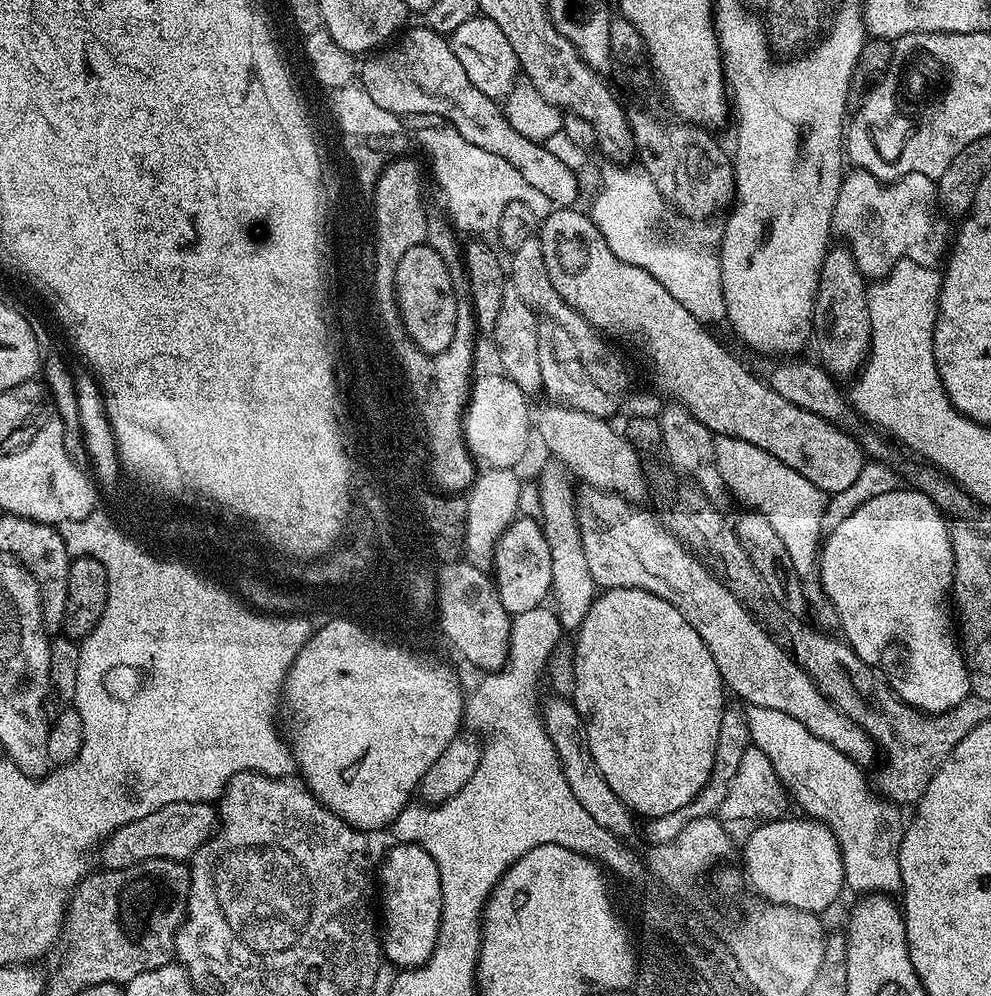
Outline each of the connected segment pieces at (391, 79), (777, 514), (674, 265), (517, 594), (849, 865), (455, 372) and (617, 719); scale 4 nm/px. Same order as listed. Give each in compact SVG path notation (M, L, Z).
M409 27L395 43L369 55L365 59L369 60L359 65L358 80L370 98L374 98L382 110L397 118L410 114L440 115L458 130L458 134L462 134L462 138L466 138L466 142L482 150L490 150L490 154L498 154L498 158L510 162L510 166L514 166L514 170L518 170L518 174L522 174L522 178L526 178L526 182L530 182L530 186L534 186L534 190L538 190L538 194L542 194L549 205L556 208L573 207L580 196L577 173L554 158L554 154L550 154L543 143L518 134L498 107L497 101L482 94L482 90L478 90L478 86L466 78L466 70L462 70L462 62L454 58L451 43L428 27L419 27Z
M778 458L768 459L768 517L766 522L774 526L778 538L786 546L786 554L790 554L792 568L801 578L808 578L817 571L818 549L822 543L822 516L826 501L825 493L814 486L814 482L806 482L802 474L790 470Z
M612 166L600 180L600 189L592 200L590 215L594 226L606 240L606 246L622 262L641 268L662 282L670 290L673 298L678 298L690 314L705 326L723 325L726 320L726 298L722 294L720 277L720 257L704 244L687 244L684 240L667 240L660 232L652 229L666 213L666 205L661 200L652 181L631 172L628 166Z
M521 515L512 521L496 540L496 551L492 553L490 561L491 567L496 567L494 571L494 583L496 591L500 594L502 606L509 612L515 614L534 607L543 605L549 599L552 589L551 578L551 554L550 546L544 537L544 529L539 519L531 520L530 517Z
M747 705L744 717L748 723L749 741L770 758L770 766L774 766L774 774L778 774L789 797L800 803L805 817L825 824L840 843L840 853L844 863L844 883L856 894L896 894L900 886L900 843L906 827L905 817L900 817L901 809L891 800L877 794L870 787L870 780L864 777L865 769L855 764L846 754L834 750L830 742L822 742L798 718L790 718L790 714L782 714L782 710L770 710L770 706Z
M452 266L448 269L448 273L450 282L454 286L454 298L459 311L459 327L456 331L456 338L452 345L446 346L447 353L440 356L439 359L428 361L424 357L412 356L409 358L408 353L405 353L404 360L408 376L412 379L412 388L415 388L416 396L419 397L425 419L428 420L429 432L432 433L432 447L435 449L435 468L433 468L435 475L431 479L431 483L441 493L458 494L454 492L460 492L460 494L464 494L471 488L473 480L478 475L474 457L464 442L462 427L470 381L474 376L474 371L472 372L472 343L475 342L476 336L478 337L478 329L476 317L472 315L470 284L464 274L464 266Z
M637 588L603 589L590 605L589 612L582 618L574 637L576 637L576 653L570 659L574 674L574 692L571 701L576 705L585 741L602 778L606 778L610 790L614 790L614 794L618 794L620 801L637 817L655 818L674 814L674 810L682 810L682 806L696 799L698 790L702 790L702 786L706 786L710 778L710 770L714 766L714 750L718 746L718 726L722 722L722 714L726 707L724 679L720 676L710 650L706 650L706 642L698 638L698 630L694 630L694 626L690 626L690 622L682 618L680 611L670 606L670 602L666 602L666 598L658 598L658 594L650 594Z

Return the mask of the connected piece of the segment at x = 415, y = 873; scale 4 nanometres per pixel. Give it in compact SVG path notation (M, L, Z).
M399 842L391 845L393 848L384 856L384 861L378 864L378 904L384 907L384 920L382 916L382 952L386 960L397 969L403 970L416 968L427 964L432 958L432 951L438 938L438 926L440 925L440 914L442 912L442 882L440 871L422 850L420 844L401 844Z

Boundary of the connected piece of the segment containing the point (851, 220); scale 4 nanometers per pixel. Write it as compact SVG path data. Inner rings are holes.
M868 170L849 171L840 182L838 198L832 215L832 227L835 235L841 236L843 243L851 250L854 262L861 275L869 281L883 280L889 270L900 260L909 260L927 268L939 265L945 259L950 248L947 219L936 220L932 217L932 207L937 207L936 180L927 171L904 172L893 184L882 181Z

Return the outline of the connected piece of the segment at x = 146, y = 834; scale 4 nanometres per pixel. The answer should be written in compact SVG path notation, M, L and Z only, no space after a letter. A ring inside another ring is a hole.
M170 802L162 806L162 810L154 810L154 814L146 814L146 818L138 818L134 822L115 828L112 835L107 837L102 844L102 849L104 848L103 867L105 869L128 868L132 864L142 863L143 860L187 861L207 840L212 839L217 827L218 812L211 803Z

